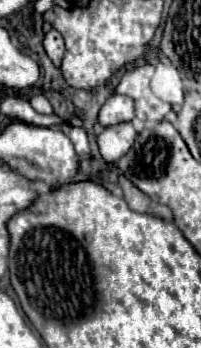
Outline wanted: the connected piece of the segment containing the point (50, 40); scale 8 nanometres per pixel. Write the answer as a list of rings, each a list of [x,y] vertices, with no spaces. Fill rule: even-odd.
[[[50,30],[46,34],[44,48],[46,48],[48,58],[54,62],[54,66],[60,68],[60,60],[62,60],[62,54],[64,54],[64,40],[62,40],[62,36],[56,30]]]

